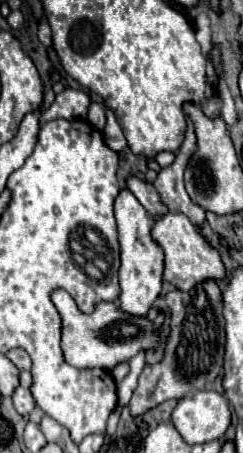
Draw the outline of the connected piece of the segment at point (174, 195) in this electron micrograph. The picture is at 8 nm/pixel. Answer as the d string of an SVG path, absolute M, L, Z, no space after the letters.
M188 120L188 130L184 134L184 142L176 154L176 160L174 164L166 166L160 170L156 182L154 182L154 188L158 190L160 194L160 200L162 204L166 204L166 208L170 212L180 212L184 216L190 218L190 222L202 230L202 224L204 224L204 210L194 204L184 188L184 182L182 182L182 174L184 174L184 168L192 156L192 152L196 150L196 138L194 138L194 126L192 122Z

